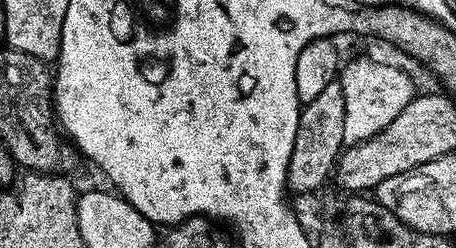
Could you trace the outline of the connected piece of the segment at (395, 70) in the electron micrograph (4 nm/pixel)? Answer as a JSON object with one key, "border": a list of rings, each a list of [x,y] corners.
{"border":[[[351,60],[342,65],[337,81],[344,91],[345,124],[344,145],[360,144],[373,134],[385,130],[405,106],[415,99],[415,84],[395,64],[382,64],[379,60]]]}

